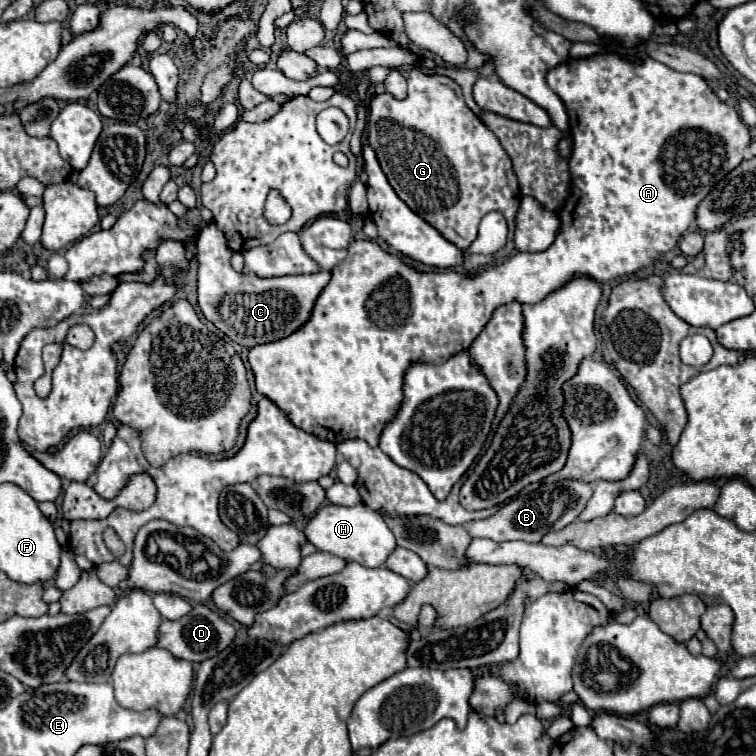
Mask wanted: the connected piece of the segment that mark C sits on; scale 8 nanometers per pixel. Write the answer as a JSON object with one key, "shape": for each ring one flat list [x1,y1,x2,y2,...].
{"shape":[[213,223,197,235,197,261,199,261,199,309,219,331,231,341,253,347,269,341,283,339,297,331,311,315,313,303,321,289,329,283,329,273,319,271,311,275,271,277,261,279,253,273,237,273,229,259,233,251,227,247,225,237]]}

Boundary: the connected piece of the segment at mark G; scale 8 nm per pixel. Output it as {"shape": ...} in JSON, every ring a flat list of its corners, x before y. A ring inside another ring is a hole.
{"shape":[[411,69,409,93,405,99,397,99,391,93,381,93,371,99,369,105,369,141,377,153,379,165,385,171,395,193,427,223,431,223,445,239,455,243,459,249,471,245,477,237,477,225,483,215,491,211,503,213,509,225,507,245,493,255,465,255,465,269,475,271,479,267,493,265,497,259,513,253,513,231,515,213,521,203,517,175,509,161,509,155,497,141,495,133,483,125,483,121,467,107,461,87,445,75,425,75,419,69]]}

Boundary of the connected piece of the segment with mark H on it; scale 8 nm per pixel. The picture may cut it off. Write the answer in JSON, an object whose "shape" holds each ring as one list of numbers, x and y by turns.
{"shape":[[365,503,355,507,339,507,339,505,323,505,305,525,303,529,309,543,313,543,319,551,333,553,345,561,357,561,365,567,381,567,389,553,395,549,395,537,385,525,381,513,369,509]]}

